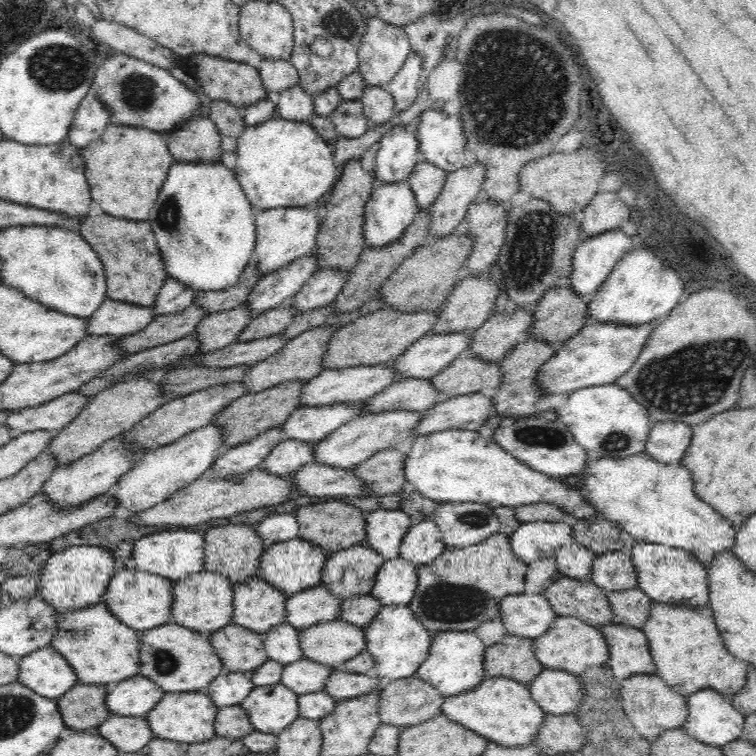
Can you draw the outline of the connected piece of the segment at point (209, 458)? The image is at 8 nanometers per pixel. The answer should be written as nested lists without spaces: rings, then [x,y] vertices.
[[[210,423],[171,444],[148,451],[114,486],[112,495],[115,496],[118,507],[128,508],[131,515],[164,502],[187,484],[204,477],[217,460],[219,450],[224,446],[223,431],[214,423]]]

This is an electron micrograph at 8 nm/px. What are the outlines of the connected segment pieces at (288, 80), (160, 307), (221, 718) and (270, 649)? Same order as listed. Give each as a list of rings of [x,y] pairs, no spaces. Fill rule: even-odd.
[[[263,58],[257,69],[268,92],[281,94],[299,82],[298,71],[289,61]]]
[[[167,276],[164,284],[156,296],[154,316],[180,312],[194,303],[195,290],[182,281]]]
[[[239,705],[218,709],[214,721],[215,734],[231,739],[241,739],[256,731],[247,712]]]
[[[284,621],[273,626],[268,632],[260,634],[268,658],[287,665],[303,658],[299,643],[299,631]]]

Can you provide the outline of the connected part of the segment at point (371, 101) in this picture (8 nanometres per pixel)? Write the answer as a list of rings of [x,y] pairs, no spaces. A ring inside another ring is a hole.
[[[367,85],[360,101],[363,104],[363,113],[377,125],[388,122],[396,112],[394,98],[386,87]]]

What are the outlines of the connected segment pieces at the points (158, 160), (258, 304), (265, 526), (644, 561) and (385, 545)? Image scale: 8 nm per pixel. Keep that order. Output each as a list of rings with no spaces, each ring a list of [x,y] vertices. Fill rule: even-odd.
[[[110,122],[100,140],[82,150],[92,200],[98,202],[104,212],[128,220],[148,220],[168,168],[175,160],[168,152],[167,137],[162,140],[160,136],[164,135],[150,129]]]
[[[312,252],[296,258],[278,270],[262,274],[245,301],[250,307],[251,316],[291,301],[318,269],[316,255]]]
[[[293,510],[290,514],[275,512],[274,516],[263,518],[254,529],[266,547],[299,536],[299,524]]]
[[[629,541],[627,551],[637,573],[637,588],[652,600],[686,607],[709,606],[708,571],[692,553],[646,541]]]
[[[375,510],[367,516],[363,544],[386,559],[396,558],[410,525],[410,516],[402,510]]]

